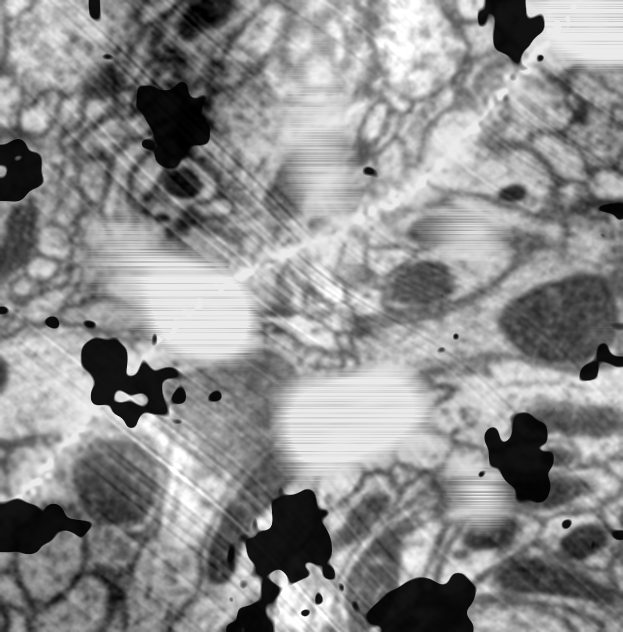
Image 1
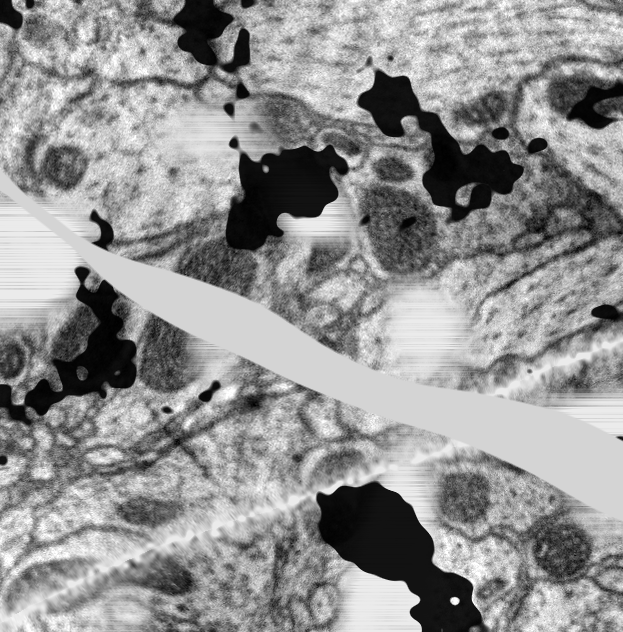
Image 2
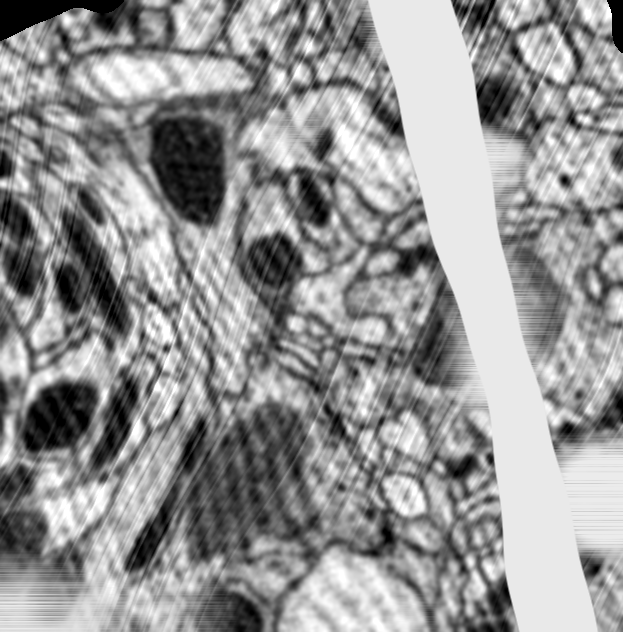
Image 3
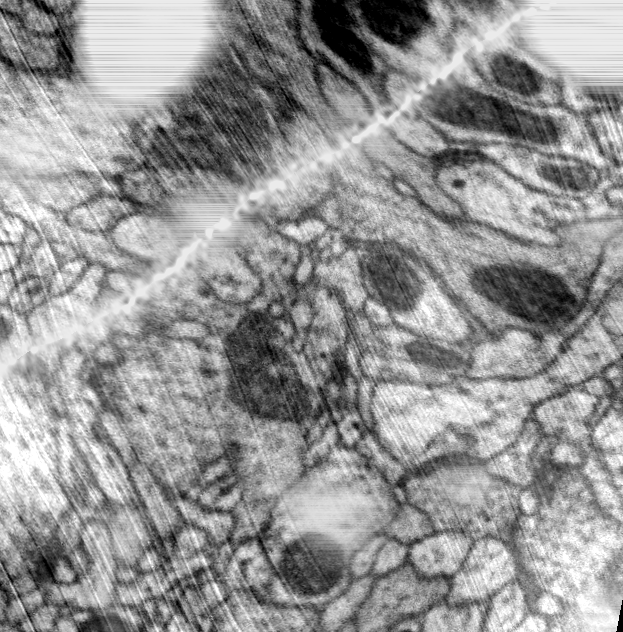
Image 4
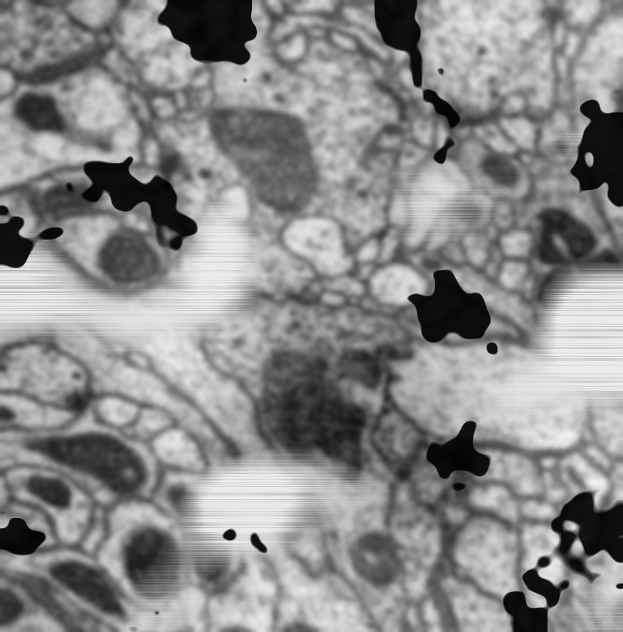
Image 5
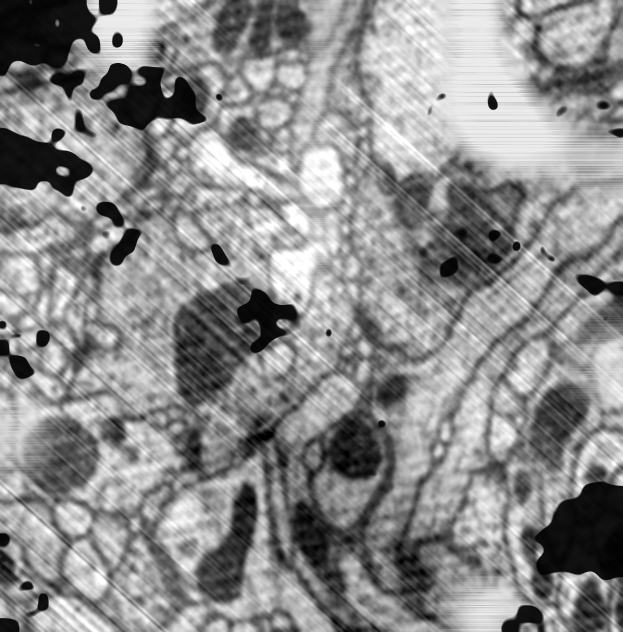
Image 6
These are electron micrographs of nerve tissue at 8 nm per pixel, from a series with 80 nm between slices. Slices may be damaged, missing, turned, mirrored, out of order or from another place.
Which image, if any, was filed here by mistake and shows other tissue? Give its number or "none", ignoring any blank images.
2

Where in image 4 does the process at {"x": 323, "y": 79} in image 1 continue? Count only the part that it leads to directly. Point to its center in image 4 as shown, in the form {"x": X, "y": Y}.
{"x": 226, "y": 492}

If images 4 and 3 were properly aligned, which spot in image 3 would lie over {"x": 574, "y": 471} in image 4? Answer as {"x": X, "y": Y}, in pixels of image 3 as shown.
{"x": 332, "y": 1}

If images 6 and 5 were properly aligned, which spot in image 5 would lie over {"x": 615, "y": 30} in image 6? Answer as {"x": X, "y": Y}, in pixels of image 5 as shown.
{"x": 488, "y": 603}

